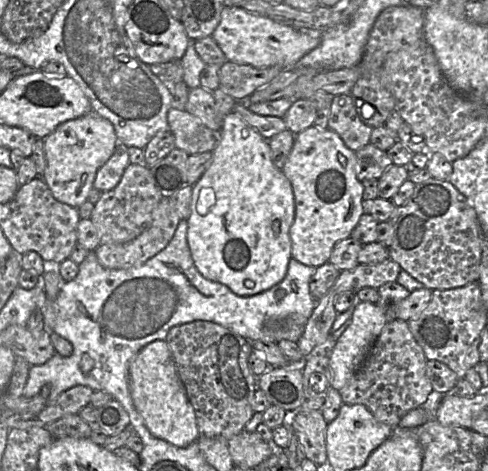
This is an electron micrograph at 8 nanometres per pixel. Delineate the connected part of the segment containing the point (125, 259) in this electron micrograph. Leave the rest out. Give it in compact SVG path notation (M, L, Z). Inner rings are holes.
M161 198L153 212L151 225L138 237L122 244L99 245L95 249L99 263L107 269L141 266L169 244L180 221L170 198Z

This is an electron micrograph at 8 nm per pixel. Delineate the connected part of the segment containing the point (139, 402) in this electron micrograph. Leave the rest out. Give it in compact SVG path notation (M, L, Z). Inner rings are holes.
M165 340L147 344L134 356L129 365L129 386L133 403L153 436L177 447L187 447L199 438L195 410Z

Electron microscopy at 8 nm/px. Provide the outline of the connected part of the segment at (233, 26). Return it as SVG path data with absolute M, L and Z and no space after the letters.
M224 7L221 21L211 37L224 52L227 61L248 64L255 68L276 66L281 69L295 67L299 60L321 42L322 31L295 29L267 17L247 12L240 7Z

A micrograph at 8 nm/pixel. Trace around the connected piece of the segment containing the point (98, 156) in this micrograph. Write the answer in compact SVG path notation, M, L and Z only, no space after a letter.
M91 111L60 124L44 138L46 169L42 176L56 200L79 208L94 188L97 171L109 160L118 145L113 124Z

